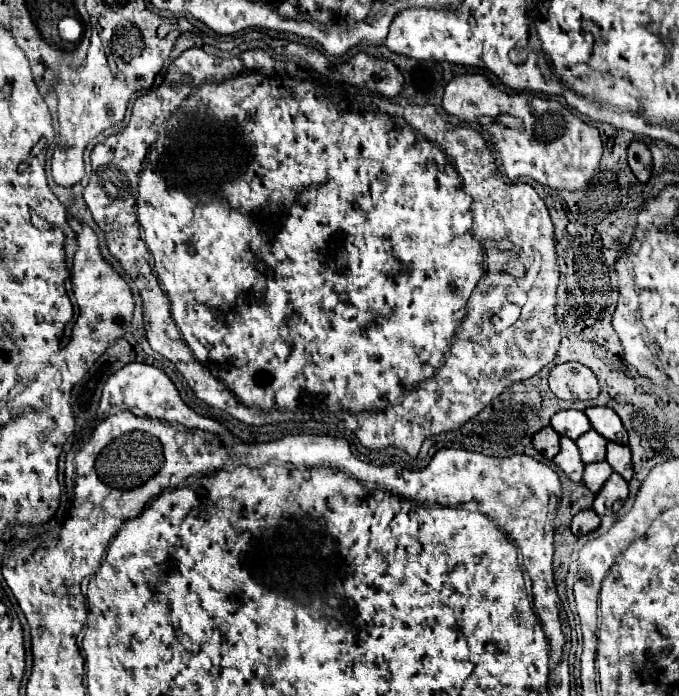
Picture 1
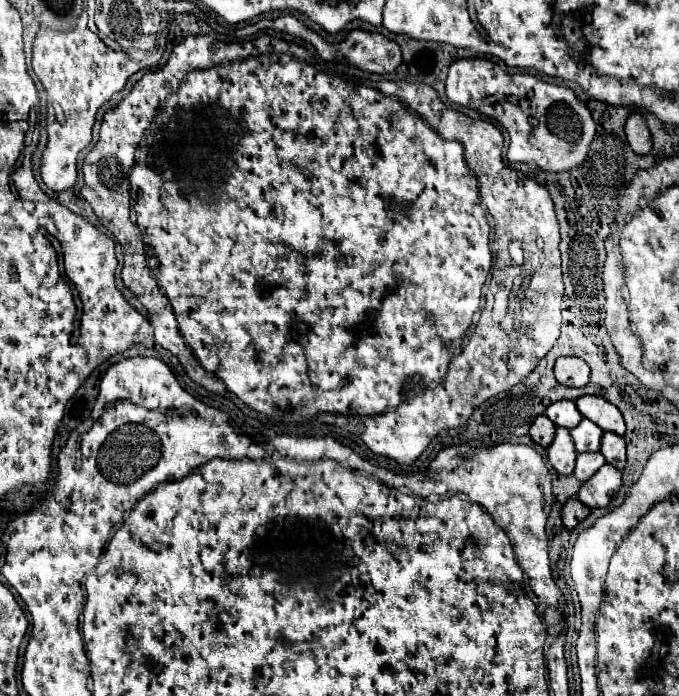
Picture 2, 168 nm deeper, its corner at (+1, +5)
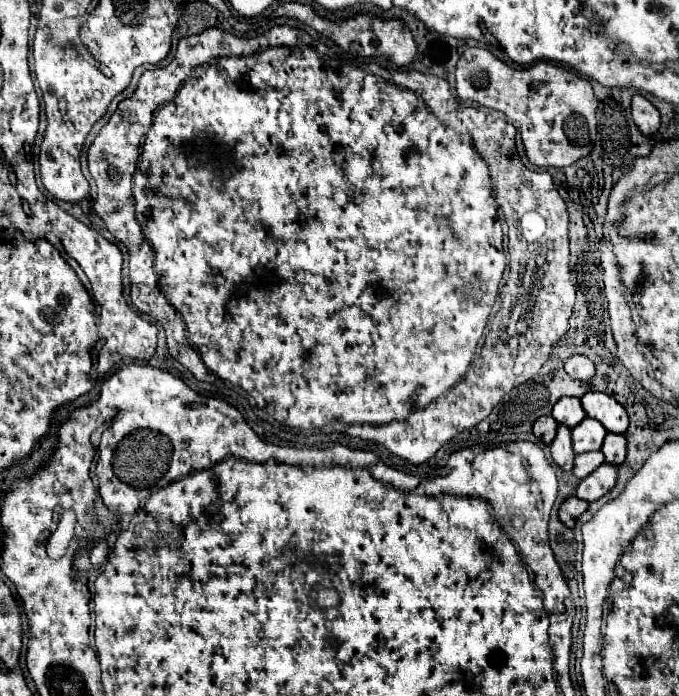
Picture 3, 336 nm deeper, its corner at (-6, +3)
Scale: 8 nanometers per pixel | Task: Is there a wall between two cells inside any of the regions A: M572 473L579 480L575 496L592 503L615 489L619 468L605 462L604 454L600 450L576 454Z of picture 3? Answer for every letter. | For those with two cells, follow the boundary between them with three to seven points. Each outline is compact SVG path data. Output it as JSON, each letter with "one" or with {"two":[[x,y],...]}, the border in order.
{"A":{"two":[[605,462],[602,462],[587,476],[579,480]]}}

